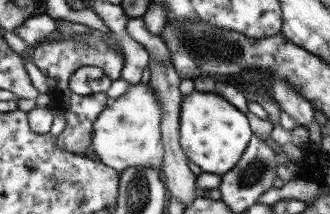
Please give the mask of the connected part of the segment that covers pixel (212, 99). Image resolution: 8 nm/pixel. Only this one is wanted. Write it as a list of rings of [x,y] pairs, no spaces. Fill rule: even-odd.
[[[193,91],[182,96],[178,113],[178,141],[186,159],[193,161],[202,172],[223,175],[241,157],[252,135],[243,113],[229,105],[221,96]]]

